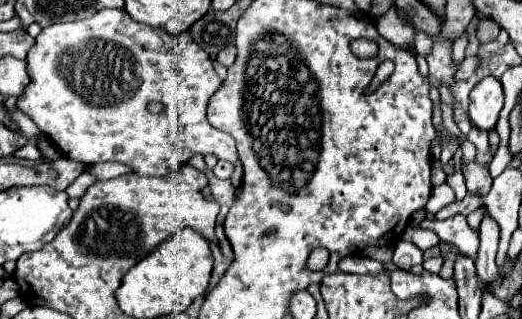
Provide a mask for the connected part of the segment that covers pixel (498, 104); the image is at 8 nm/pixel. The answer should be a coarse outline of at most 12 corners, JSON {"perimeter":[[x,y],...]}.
{"perimeter":[[485,77],[469,95],[469,119],[491,131],[503,109],[499,79]]}

